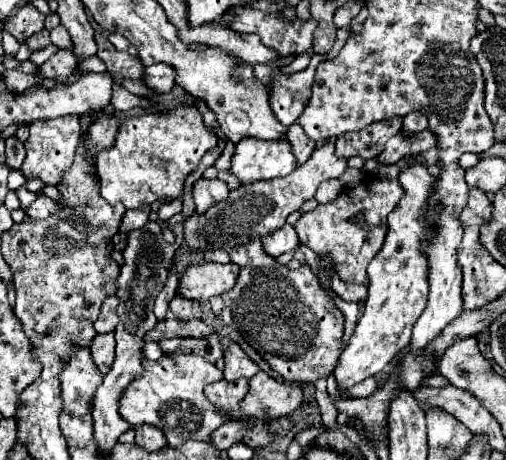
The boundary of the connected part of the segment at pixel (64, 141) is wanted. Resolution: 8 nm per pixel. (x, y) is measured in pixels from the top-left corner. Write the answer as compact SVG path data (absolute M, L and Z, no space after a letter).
M60 116L52 120L36 120L30 124L30 138L24 142L26 160L22 164L22 174L26 180L40 178L48 186L58 186L64 170L68 170L74 162L74 152L82 136L78 120L78 116Z

